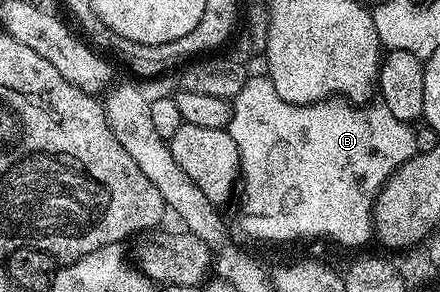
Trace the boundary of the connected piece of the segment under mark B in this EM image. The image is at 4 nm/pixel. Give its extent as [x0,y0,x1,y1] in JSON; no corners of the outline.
[229,77,421,246]

